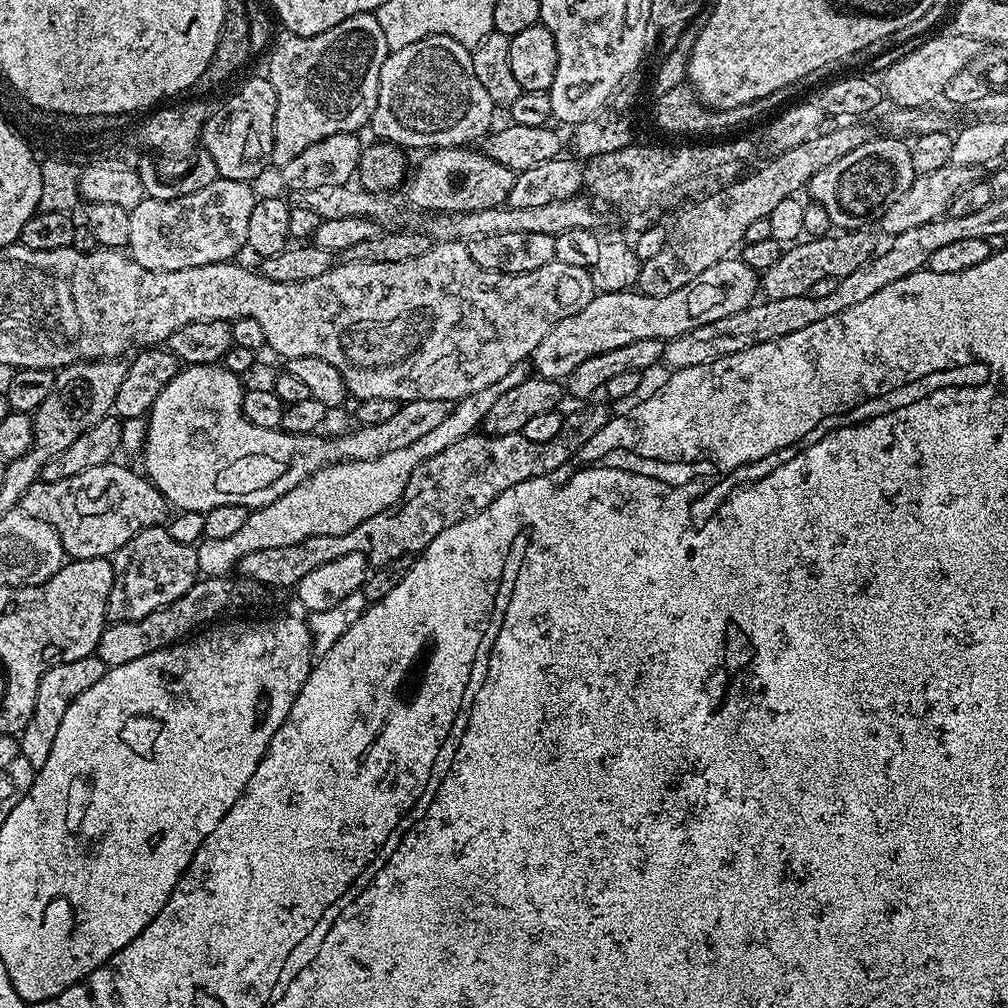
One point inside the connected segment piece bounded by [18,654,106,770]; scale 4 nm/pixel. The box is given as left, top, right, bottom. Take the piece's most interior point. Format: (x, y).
(61, 684)

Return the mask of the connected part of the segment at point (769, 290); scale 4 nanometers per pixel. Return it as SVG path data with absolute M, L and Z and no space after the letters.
M840 230L835 234L814 236L785 247L778 262L774 262L774 266L762 274L763 295L769 300L806 296L811 293L814 282L819 282L821 278L841 280L846 274L854 274L854 270L872 259L877 251L878 245L870 233L868 230Z

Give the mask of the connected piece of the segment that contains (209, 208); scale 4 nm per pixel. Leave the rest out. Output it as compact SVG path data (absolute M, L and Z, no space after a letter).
M218 178L184 197L171 197L169 200L146 198L138 202L130 210L130 242L126 249L138 266L146 270L186 270L194 266L210 266L211 264L226 264L237 259L240 251L245 251L248 239L246 233L250 226L250 214L258 199L257 193L252 193L253 185L242 180L226 180Z

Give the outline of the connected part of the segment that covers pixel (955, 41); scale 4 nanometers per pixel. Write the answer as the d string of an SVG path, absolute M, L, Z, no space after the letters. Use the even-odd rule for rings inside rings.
M947 34L948 36L929 35L926 42L922 42L922 46L918 46L918 50L914 50L914 54L906 54L906 58L898 58L898 62L891 64L889 68L885 68L882 73L882 87L884 95L895 107L898 108L927 108L935 105L934 102L943 97L946 90L946 82L950 82L950 78L954 78L954 74L958 74L958 70L969 67L969 64L982 49L979 40L974 38L966 38L955 34Z

